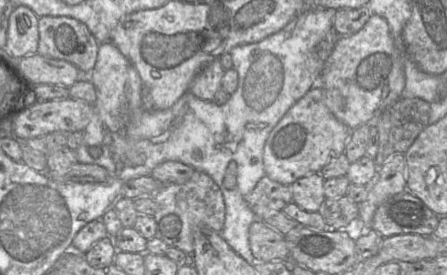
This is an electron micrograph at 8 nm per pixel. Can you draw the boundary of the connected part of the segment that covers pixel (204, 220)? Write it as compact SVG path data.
M195 170L191 178L183 184L165 184L153 196L156 203L154 220L156 237L169 247L175 247L187 255L194 250L195 227L209 227L221 232L225 222L225 202L220 188L206 173Z

